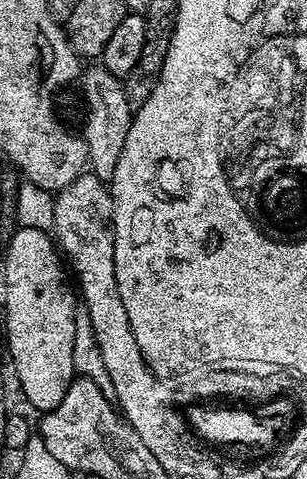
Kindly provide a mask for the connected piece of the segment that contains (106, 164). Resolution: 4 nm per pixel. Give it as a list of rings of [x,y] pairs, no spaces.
[[[92,64],[83,71],[81,81],[87,86],[83,101],[91,103],[91,115],[84,119],[83,139],[87,144],[91,173],[105,182],[110,182],[117,168],[118,159],[125,147],[126,133],[132,122],[133,109],[126,100],[123,81],[102,64]]]

